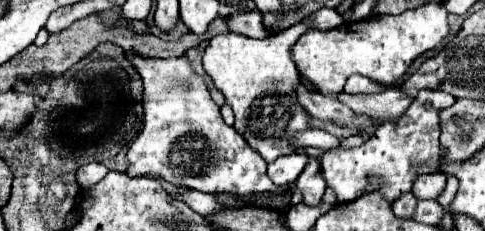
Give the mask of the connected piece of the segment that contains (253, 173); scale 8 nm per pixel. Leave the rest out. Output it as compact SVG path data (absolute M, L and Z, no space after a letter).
M126 52L144 80L144 130L130 144L128 176L156 174L170 184L198 192L254 194L274 192L276 186L266 174L266 160L230 126L224 124L218 106L200 76L194 74L186 56L144 58Z

